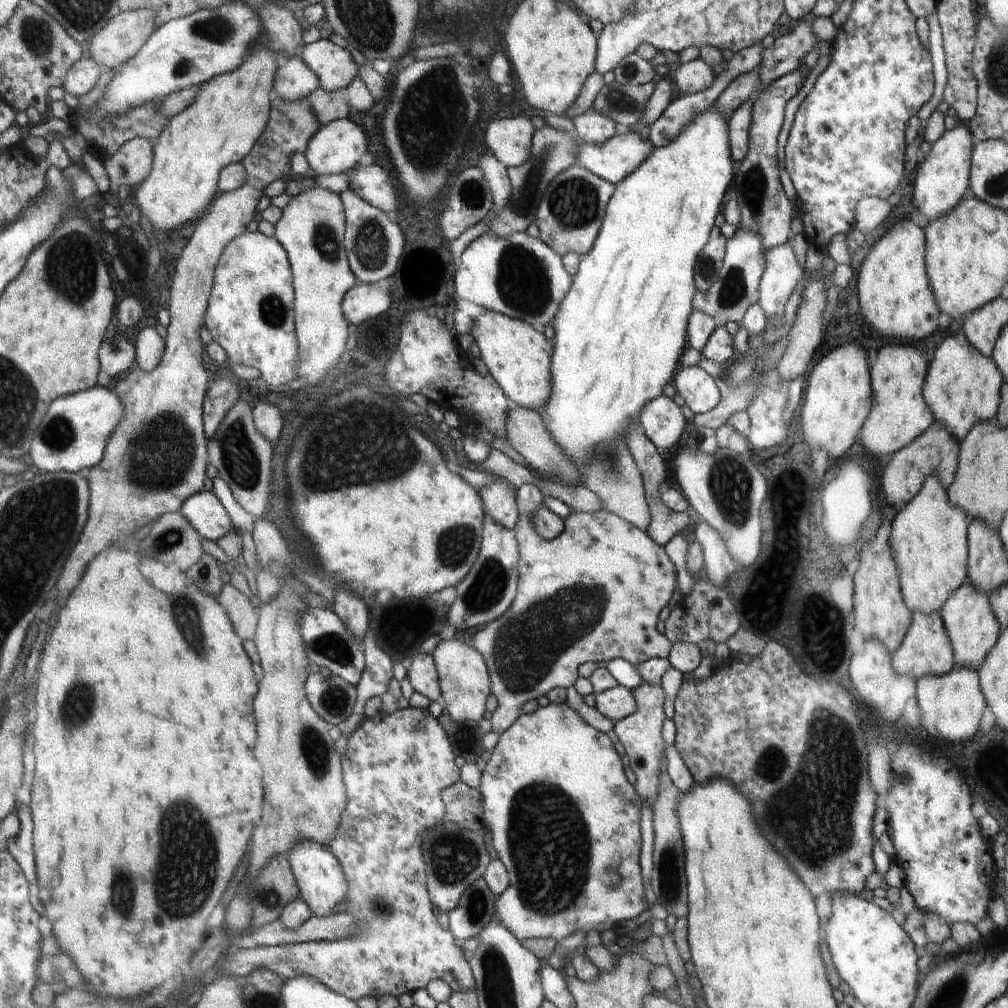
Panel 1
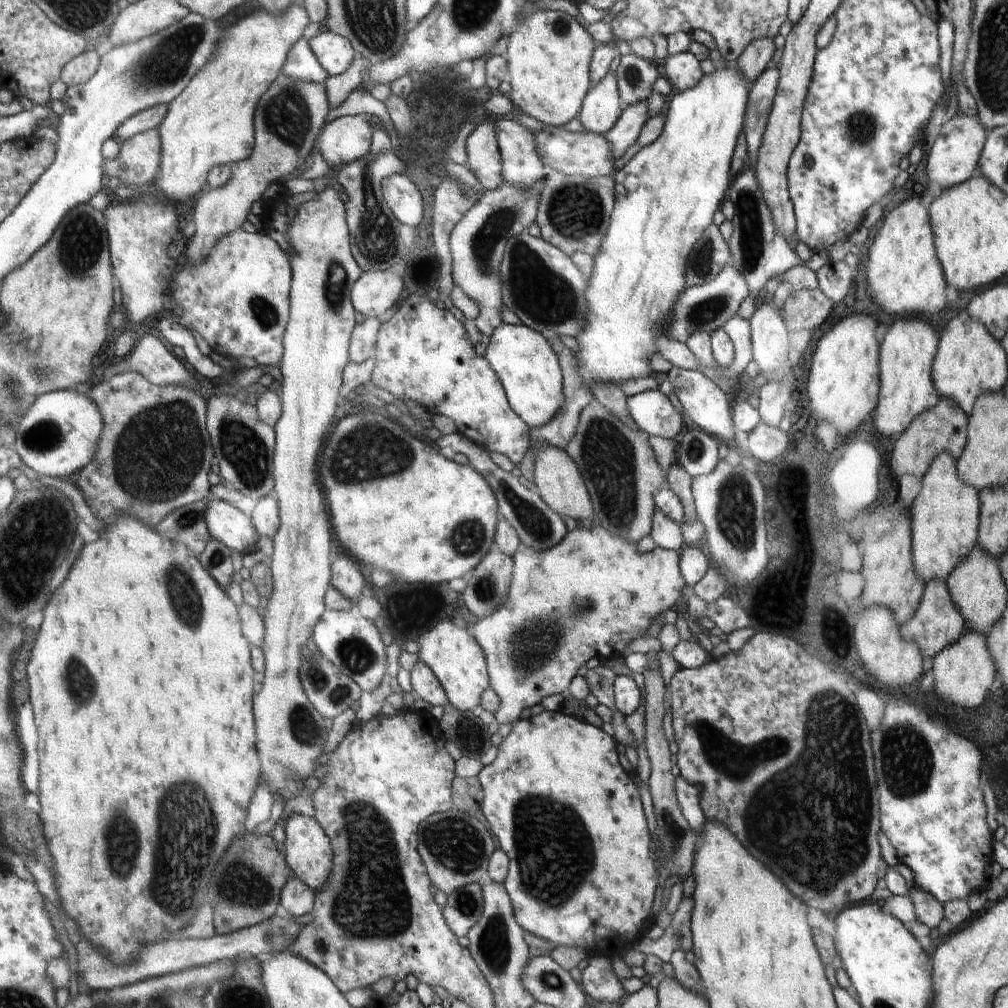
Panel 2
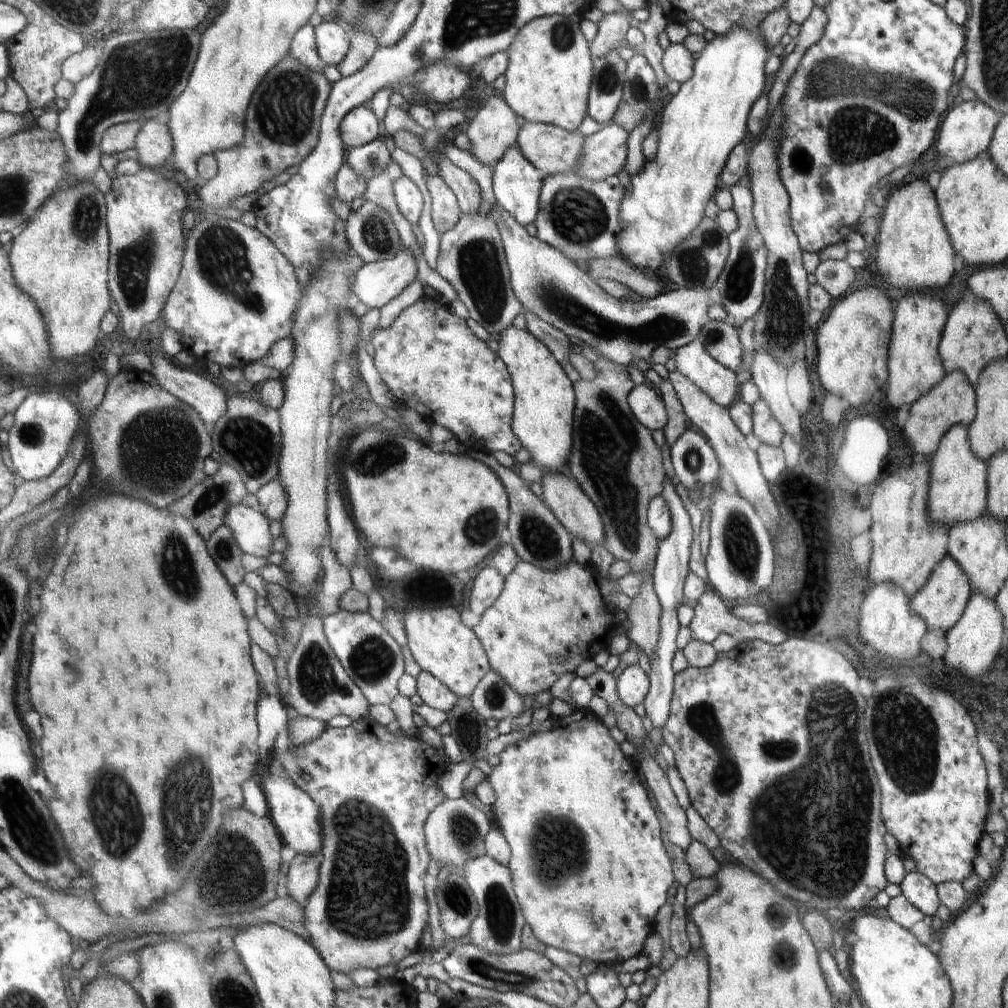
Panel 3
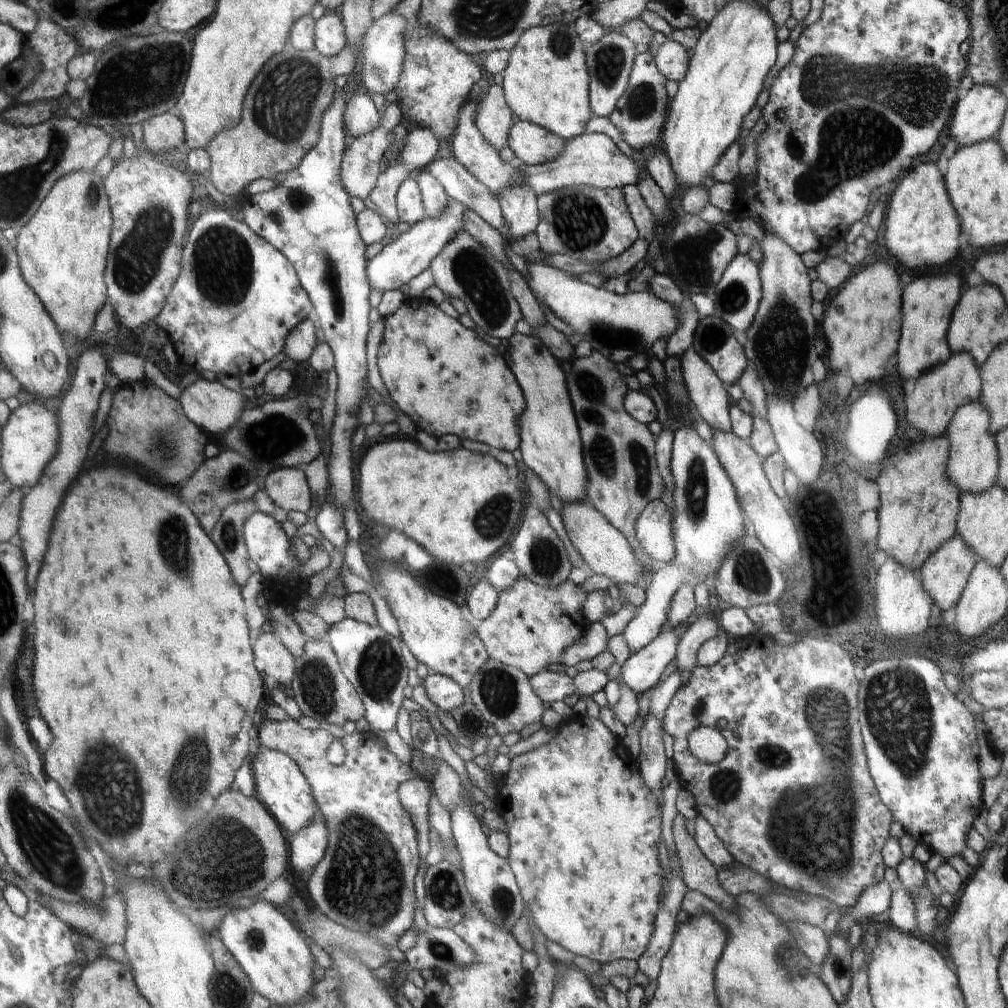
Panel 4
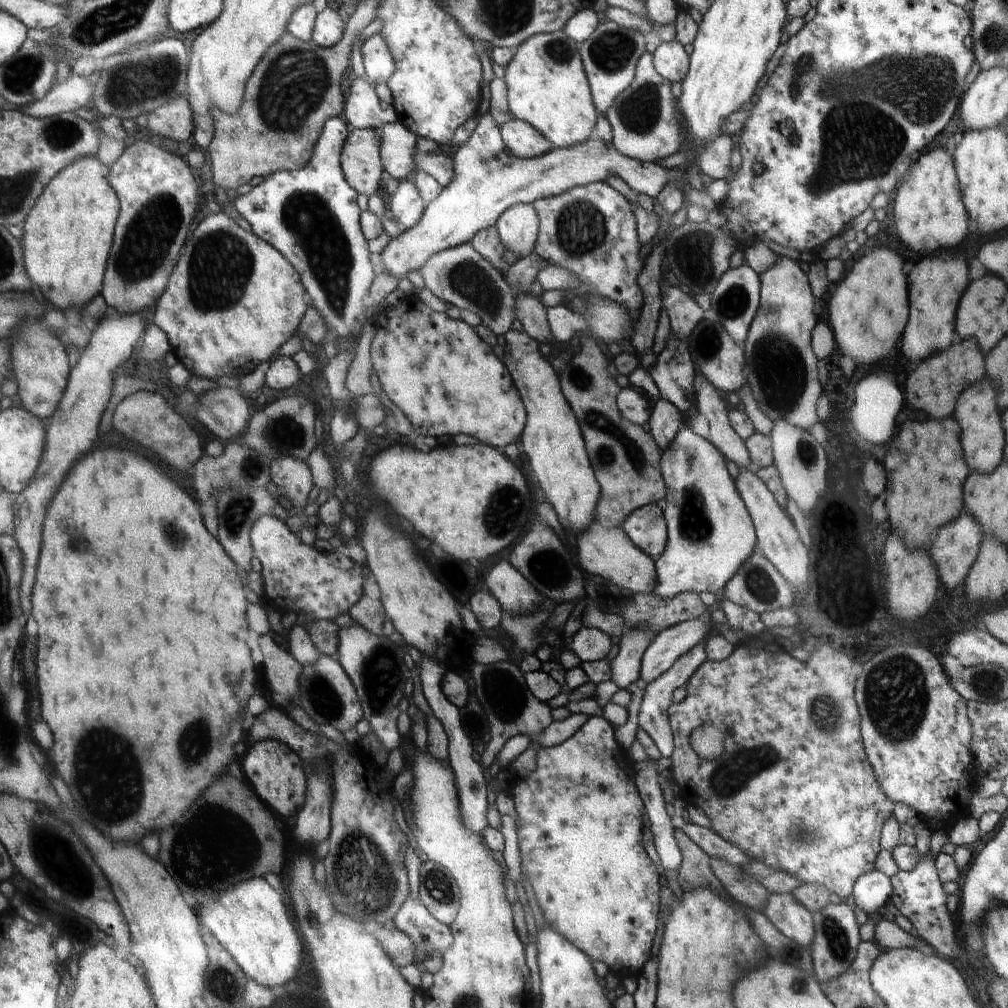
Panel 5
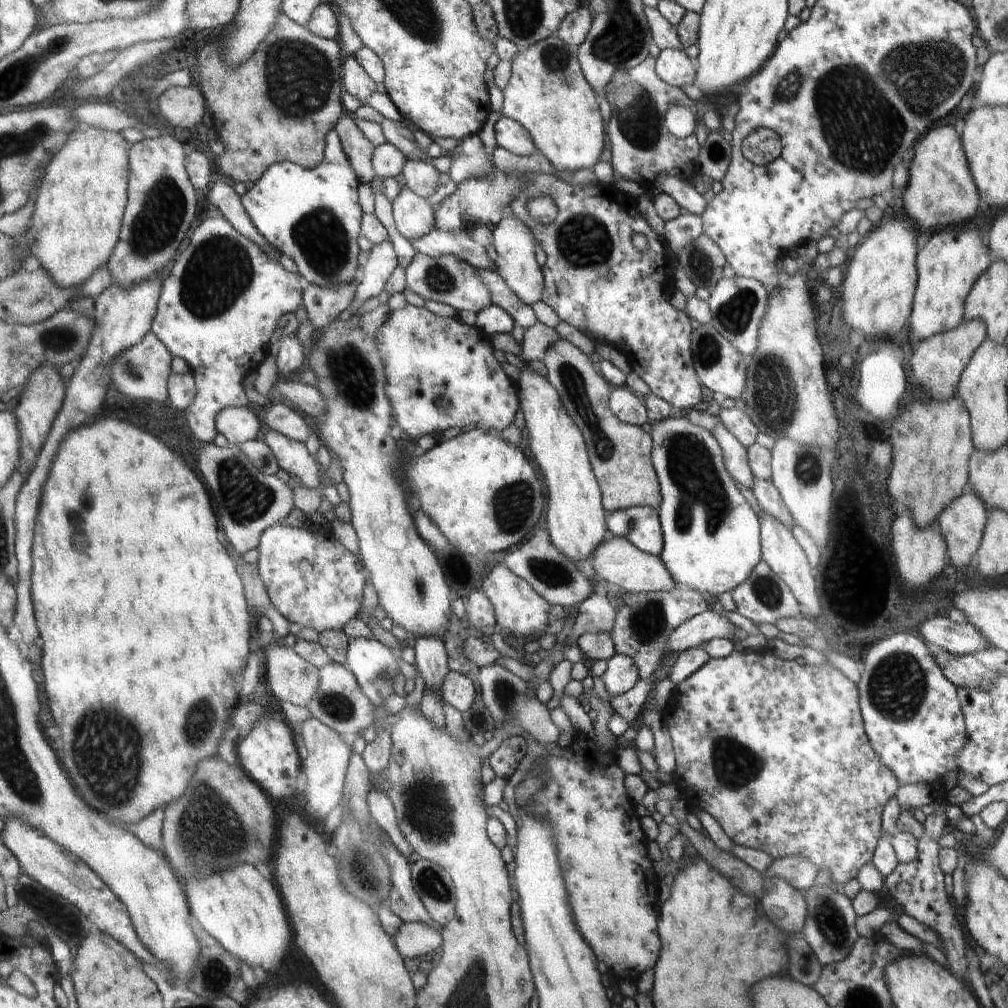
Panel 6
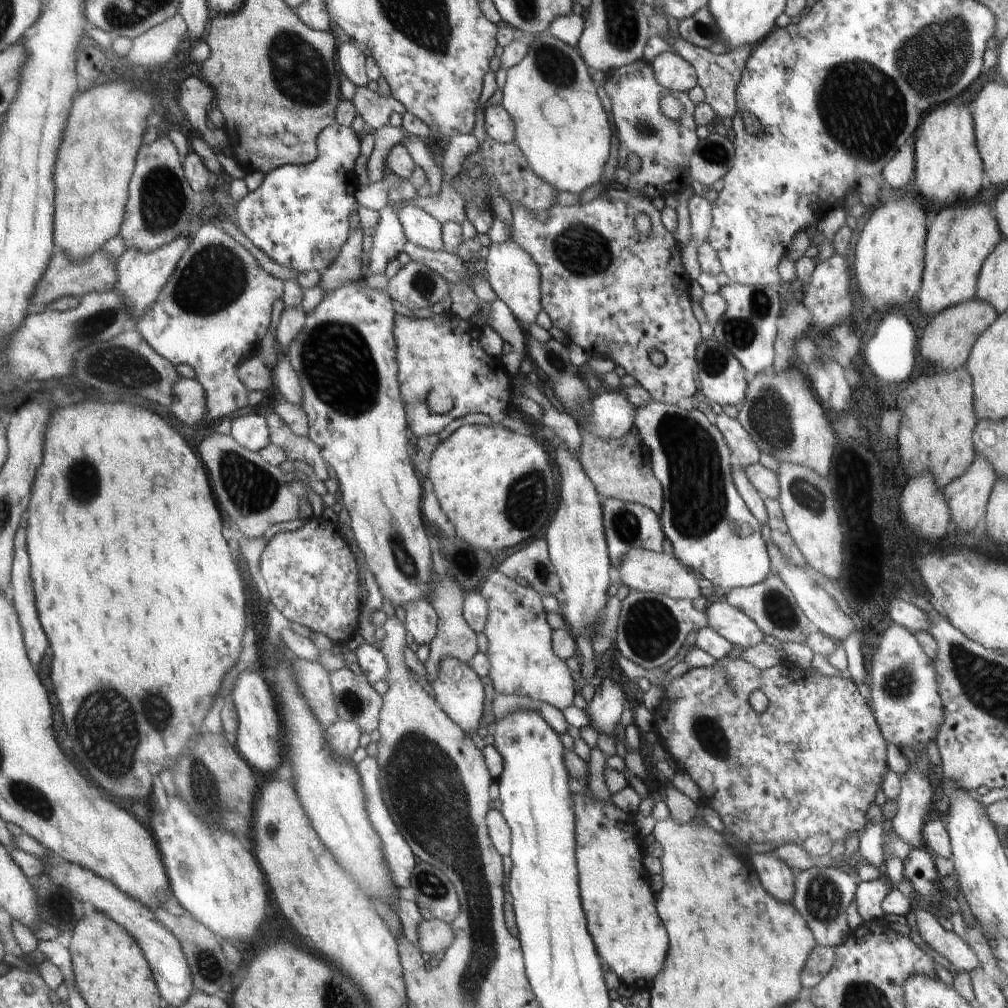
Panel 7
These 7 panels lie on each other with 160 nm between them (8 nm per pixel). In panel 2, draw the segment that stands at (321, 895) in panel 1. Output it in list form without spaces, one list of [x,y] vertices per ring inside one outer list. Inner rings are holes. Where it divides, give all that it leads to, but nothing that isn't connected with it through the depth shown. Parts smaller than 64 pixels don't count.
[[[299,814],[287,818],[284,830],[283,853],[286,854],[292,874],[314,892],[320,890],[329,880],[333,868],[333,845],[329,835],[316,820]]]

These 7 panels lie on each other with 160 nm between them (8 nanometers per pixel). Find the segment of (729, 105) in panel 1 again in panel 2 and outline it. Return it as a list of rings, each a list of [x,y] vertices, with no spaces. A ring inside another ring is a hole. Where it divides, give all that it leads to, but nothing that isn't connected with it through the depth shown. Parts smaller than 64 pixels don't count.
[[[762,37],[750,44],[735,62],[736,66],[744,72],[748,90],[762,72],[768,69],[768,62],[772,60],[775,51],[773,38]]]

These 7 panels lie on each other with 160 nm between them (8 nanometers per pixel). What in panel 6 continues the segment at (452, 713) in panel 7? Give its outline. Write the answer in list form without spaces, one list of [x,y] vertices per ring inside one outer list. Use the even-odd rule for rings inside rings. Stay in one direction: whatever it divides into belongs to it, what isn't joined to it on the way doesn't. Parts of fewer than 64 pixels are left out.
[[[448,671],[441,685],[441,698],[462,714],[468,712],[476,698],[472,682],[464,674]]]

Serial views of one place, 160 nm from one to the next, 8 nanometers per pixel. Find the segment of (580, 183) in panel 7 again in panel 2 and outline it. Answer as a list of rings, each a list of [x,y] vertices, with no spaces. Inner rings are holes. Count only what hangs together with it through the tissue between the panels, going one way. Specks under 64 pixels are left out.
[[[534,10],[508,35],[506,58],[511,92],[516,110],[546,125],[560,127],[580,114],[582,100],[590,88],[594,42],[576,17],[565,11]]]

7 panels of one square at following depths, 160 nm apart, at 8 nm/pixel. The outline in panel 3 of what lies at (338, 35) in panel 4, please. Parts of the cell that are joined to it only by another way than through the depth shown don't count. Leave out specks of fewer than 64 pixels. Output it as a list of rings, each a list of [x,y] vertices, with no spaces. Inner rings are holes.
[[[323,22],[315,29],[315,43],[321,61],[338,66],[348,56],[350,34],[340,23]]]

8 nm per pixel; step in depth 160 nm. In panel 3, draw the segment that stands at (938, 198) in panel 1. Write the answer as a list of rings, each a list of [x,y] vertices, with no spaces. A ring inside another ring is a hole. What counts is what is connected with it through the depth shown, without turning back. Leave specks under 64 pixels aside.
[[[976,98],[975,101],[963,101],[958,104],[946,114],[941,133],[938,134],[937,152],[940,158],[952,158],[954,165],[963,165],[982,155],[982,152],[987,152],[999,120],[998,112],[988,106],[984,100]]]

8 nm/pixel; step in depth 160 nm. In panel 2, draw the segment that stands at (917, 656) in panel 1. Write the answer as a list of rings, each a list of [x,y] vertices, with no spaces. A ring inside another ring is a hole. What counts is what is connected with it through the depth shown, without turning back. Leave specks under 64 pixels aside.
[[[932,579],[925,584],[920,608],[908,622],[900,626],[900,634],[906,641],[916,643],[926,658],[936,657],[942,649],[947,649],[960,639],[966,630],[964,616],[957,610],[951,599],[946,580]]]

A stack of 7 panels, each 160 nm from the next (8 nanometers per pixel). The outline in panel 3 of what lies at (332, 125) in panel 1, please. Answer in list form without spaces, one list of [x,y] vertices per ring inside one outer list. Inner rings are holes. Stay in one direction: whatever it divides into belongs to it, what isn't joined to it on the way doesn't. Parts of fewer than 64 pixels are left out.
[[[364,105],[352,110],[341,122],[341,138],[346,151],[356,149],[378,137],[378,122],[374,112]]]

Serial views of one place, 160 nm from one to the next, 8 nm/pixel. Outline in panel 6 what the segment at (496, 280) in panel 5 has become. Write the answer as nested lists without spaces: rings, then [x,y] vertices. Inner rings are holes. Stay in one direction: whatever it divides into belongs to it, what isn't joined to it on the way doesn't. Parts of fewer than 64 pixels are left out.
[[[417,253],[405,271],[406,287],[425,300],[444,302],[457,312],[468,310],[477,313],[493,304],[493,295],[479,275],[479,269],[475,269],[468,261],[463,261],[454,253],[444,253],[437,257]]]

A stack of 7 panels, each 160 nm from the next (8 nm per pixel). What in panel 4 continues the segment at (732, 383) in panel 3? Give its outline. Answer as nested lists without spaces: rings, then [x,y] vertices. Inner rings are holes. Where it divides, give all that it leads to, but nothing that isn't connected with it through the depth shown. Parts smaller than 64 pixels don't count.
[[[692,346],[680,356],[688,396],[711,428],[731,430],[727,385]]]

